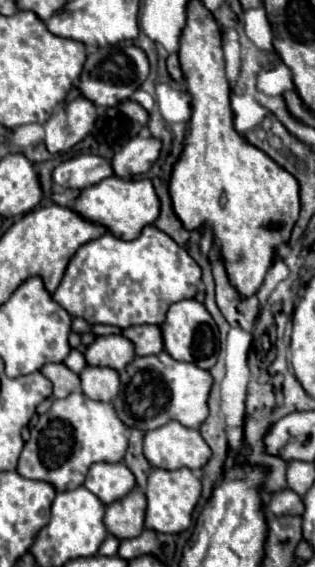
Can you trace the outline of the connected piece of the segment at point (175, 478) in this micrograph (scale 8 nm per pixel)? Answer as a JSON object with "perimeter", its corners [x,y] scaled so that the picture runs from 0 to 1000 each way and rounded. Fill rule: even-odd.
{"perimeter":[[[492,825],[467,847],[467,903],[460,903],[460,931],[524,942],[568,942],[606,928],[606,907],[638,875],[638,850],[600,825],[568,829],[511,829]]]}

